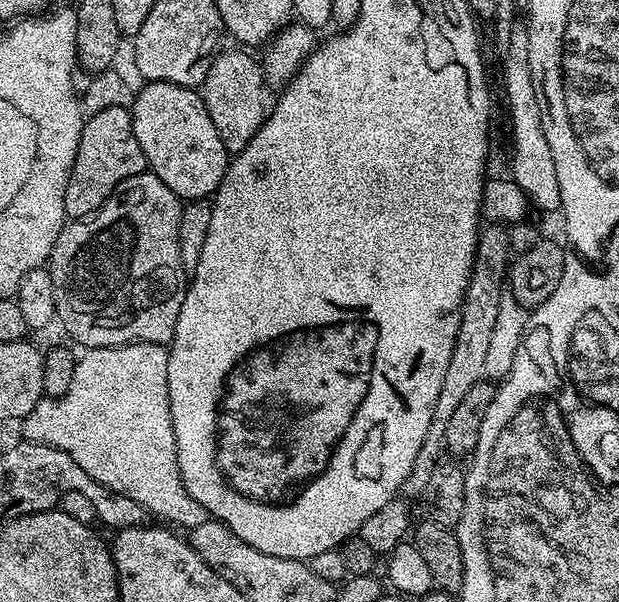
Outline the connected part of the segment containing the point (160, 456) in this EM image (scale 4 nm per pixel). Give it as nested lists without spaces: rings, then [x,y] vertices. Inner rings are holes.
[[[132,341],[130,345],[108,345],[82,353],[85,354],[77,361],[75,375],[71,375],[71,387],[67,387],[63,396],[42,399],[24,417],[24,440],[38,441],[41,445],[61,449],[71,455],[71,459],[75,459],[75,463],[79,463],[79,467],[91,475],[91,479],[103,483],[103,487],[119,495],[135,499],[139,507],[143,507],[154,518],[162,517],[157,519],[170,526],[188,531],[199,527],[199,523],[210,520],[206,509],[195,503],[191,495],[187,495],[187,487],[183,487],[183,479],[179,475],[167,387],[168,348],[155,343]]]

